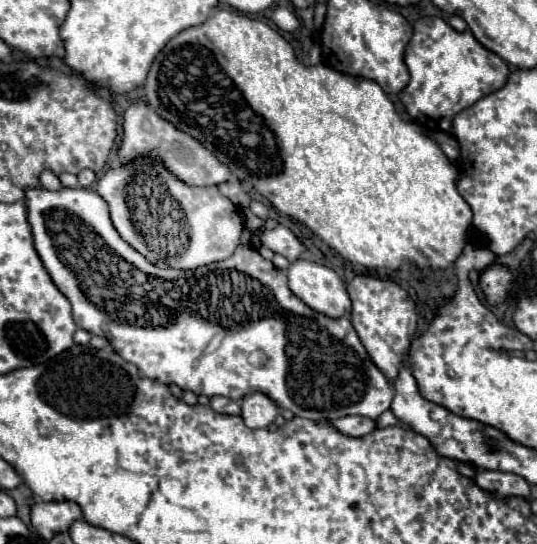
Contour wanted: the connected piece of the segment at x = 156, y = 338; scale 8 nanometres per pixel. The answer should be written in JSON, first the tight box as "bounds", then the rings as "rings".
{"bounds":[24,188,394,422],"rings":[[[26,188],[24,192],[24,200],[26,200],[26,208],[28,208],[28,224],[32,228],[32,238],[34,238],[34,248],[44,264],[44,268],[48,270],[54,286],[70,300],[72,304],[72,312],[74,312],[74,322],[96,336],[102,336],[110,342],[110,346],[130,364],[136,364],[140,374],[144,378],[152,378],[158,380],[162,384],[176,384],[182,390],[190,390],[194,394],[204,394],[208,398],[212,396],[226,396],[230,400],[240,400],[248,394],[254,392],[262,392],[266,394],[278,408],[286,408],[290,412],[294,412],[300,418],[308,418],[308,420],[316,420],[316,422],[326,422],[326,420],[334,420],[340,416],[348,416],[348,414],[358,414],[358,416],[366,416],[376,420],[382,412],[386,412],[390,408],[394,390],[390,380],[384,376],[384,372],[370,360],[366,348],[362,346],[352,322],[342,316],[342,318],[330,318],[326,314],[314,312],[312,308],[308,308],[296,294],[292,294],[292,290],[288,288],[286,282],[286,274],[278,268],[272,266],[272,262],[264,260],[258,250],[252,248],[250,244],[250,232],[244,230],[240,244],[236,248],[236,252],[216,264],[208,264],[208,266],[200,266],[194,270],[174,270],[174,268],[158,268],[154,266],[150,260],[146,260],[144,256],[140,256],[140,252],[136,252],[128,242],[124,242],[120,238],[120,234],[116,232],[110,214],[108,214],[108,204],[102,196],[98,196],[94,190],[86,190],[86,188],[60,188],[56,192],[46,190],[46,188]]]}

